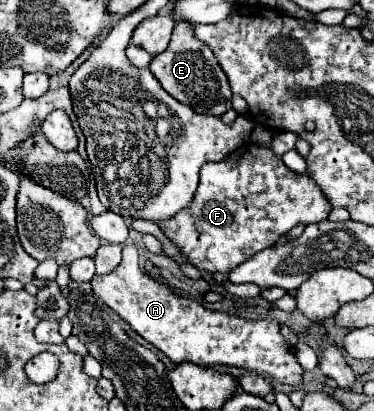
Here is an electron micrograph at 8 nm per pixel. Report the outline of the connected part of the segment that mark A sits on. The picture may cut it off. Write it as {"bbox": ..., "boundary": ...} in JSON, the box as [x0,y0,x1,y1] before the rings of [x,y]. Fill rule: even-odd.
{"bbox":[92,245,304,387],"boundary":[[[124,245],[122,263],[108,275],[94,275],[92,289],[138,335],[150,341],[176,365],[184,361],[196,363],[200,367],[228,365],[250,373],[268,375],[290,387],[302,385],[304,369],[296,359],[294,347],[282,337],[278,321],[240,319],[172,293],[168,285],[156,283],[140,269],[136,245]]]}

